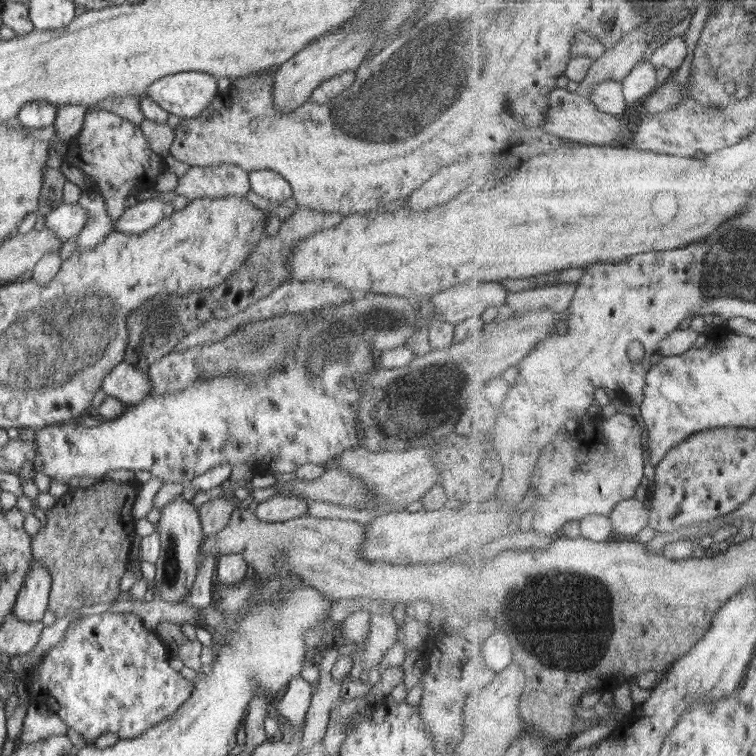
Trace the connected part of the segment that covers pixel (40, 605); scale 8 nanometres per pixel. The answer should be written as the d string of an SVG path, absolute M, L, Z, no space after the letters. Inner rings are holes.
M33 559L32 568L24 578L24 584L13 606L13 617L27 623L41 621L49 608L52 582L50 571L40 564L40 560Z

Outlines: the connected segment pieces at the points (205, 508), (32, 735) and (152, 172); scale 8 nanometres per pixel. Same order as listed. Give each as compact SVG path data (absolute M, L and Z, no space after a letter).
M227 496L214 497L199 508L200 524L202 524L203 538L206 535L218 534L230 522L235 511L234 502Z
M31 703L23 721L21 742L36 742L55 734L66 734L67 724L54 712L40 704Z
M95 108L92 112L85 114L81 131L68 140L65 160L72 167L82 170L90 177L90 187L103 193L108 216L116 222L124 214L129 203L132 203L149 187L157 184L159 175L162 174L162 160L157 152L154 152L142 134L141 127L134 125L128 119L121 118L112 112Z

